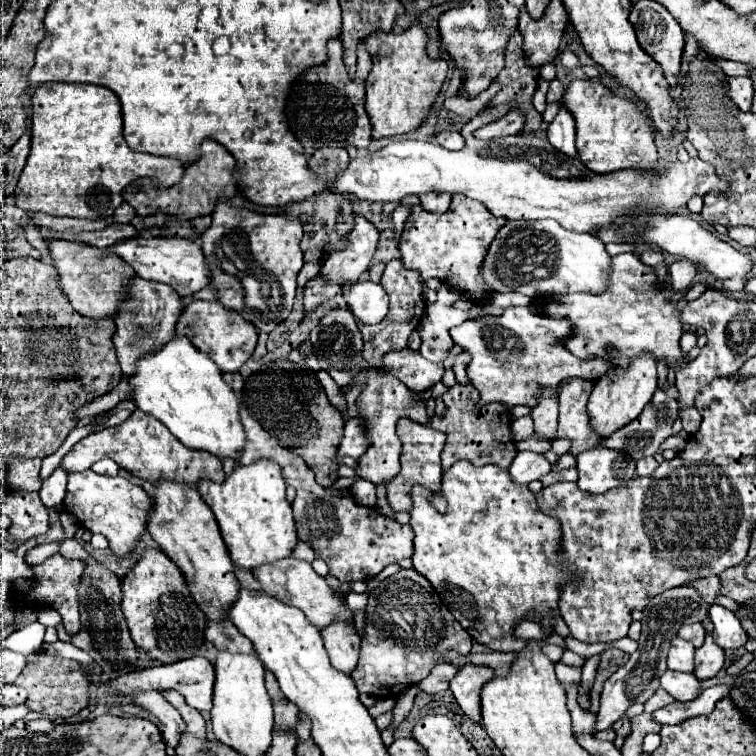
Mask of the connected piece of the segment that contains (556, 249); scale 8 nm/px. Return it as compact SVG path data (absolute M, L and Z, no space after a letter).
M507 220L491 242L481 276L491 292L521 292L531 298L543 298L555 292L601 292L609 274L611 256L605 244L593 234L565 230L553 220Z

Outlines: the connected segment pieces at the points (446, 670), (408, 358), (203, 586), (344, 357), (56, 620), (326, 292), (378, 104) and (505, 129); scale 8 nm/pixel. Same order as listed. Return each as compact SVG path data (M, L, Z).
M437 664L427 678L423 678L417 686L425 694L437 694L449 688L449 680L457 674L457 668L453 664Z
M409 348L401 352L389 352L383 358L381 370L389 370L395 378L399 378L407 388L415 392L425 392L433 384L437 384L443 378L443 364L429 362L419 352L413 352Z
M159 480L155 484L155 498L147 520L147 530L161 546L161 550L181 568L187 578L191 596L207 614L207 618L225 620L227 606L237 600L239 582L233 574L233 562L217 530L217 522L209 506L201 502L201 494L197 494L197 488L185 482Z
M335 308L335 310L327 312L319 320L319 324L311 330L311 344L313 344L313 354L317 356L319 368L327 370L331 374L331 378L337 382L337 386L341 386L341 388L351 382L353 374L357 374L365 366L369 366L361 356L363 340L361 340L361 332L359 332L357 322L355 322L353 314L349 312L349 308Z
M43 608L41 612L39 612L39 622L43 624L43 626L59 626L61 624L61 614L57 612L57 610L53 610L53 608Z
M315 276L305 284L305 310L313 310L323 302L331 300L337 292L341 292L341 284L331 284L325 276Z
M415 20L411 28L403 32L375 30L363 40L373 58L373 70L365 82L365 108L371 118L373 138L411 132L429 114L429 108L445 80L447 62L443 58L429 58L427 42L429 36L419 20Z
M511 110L509 114L505 114L505 116L501 116L499 120L495 120L495 122L489 122L489 124L485 124L483 128L479 128L479 130L475 130L473 132L473 136L477 138L477 140L493 140L493 138L501 138L501 136L509 136L509 134L517 134L519 130L521 130L521 126L523 126L523 114L517 110Z

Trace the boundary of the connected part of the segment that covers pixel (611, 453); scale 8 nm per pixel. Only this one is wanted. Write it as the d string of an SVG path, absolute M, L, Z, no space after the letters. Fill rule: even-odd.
M609 448L585 450L577 456L577 486L591 494L603 494L615 486L623 486L635 476L635 460L629 454Z

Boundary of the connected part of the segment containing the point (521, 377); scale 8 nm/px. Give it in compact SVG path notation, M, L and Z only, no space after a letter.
M527 306L505 308L501 316L465 320L461 326L449 330L453 342L471 354L467 374L481 394L481 404L503 402L507 406L525 404L529 408L537 404L535 390L539 386L557 388L559 382L571 376L597 380L611 368L611 364L605 360L581 360L569 354L565 346L561 346L561 340L567 338L569 332L569 320L553 320L549 316L533 314Z

